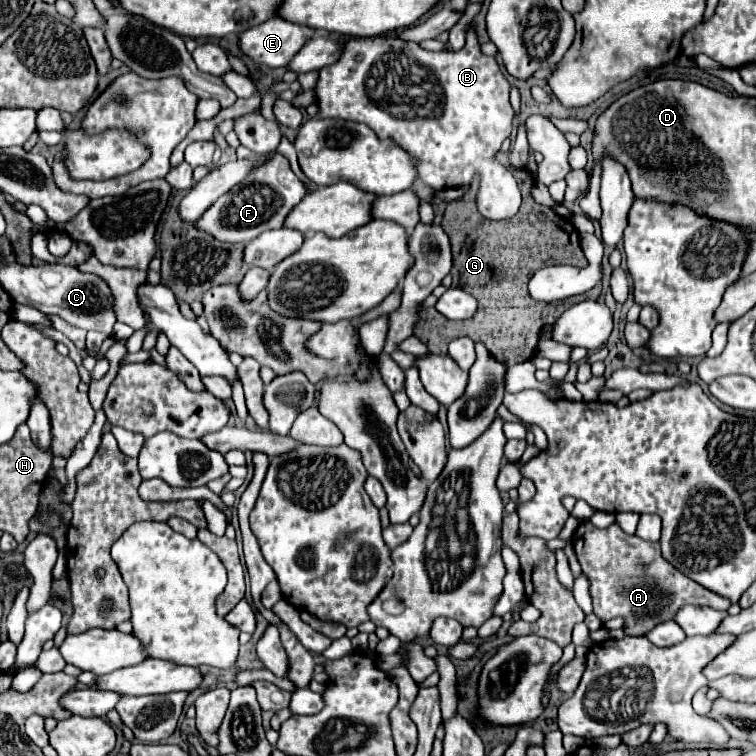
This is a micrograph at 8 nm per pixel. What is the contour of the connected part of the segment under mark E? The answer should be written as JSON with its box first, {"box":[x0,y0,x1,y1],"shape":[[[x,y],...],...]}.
{"box":[239,17,315,67],"shape":[[[273,17],[257,27],[247,29],[241,35],[239,47],[257,65],[263,67],[287,67],[289,59],[301,51],[305,41],[313,37],[315,29],[287,23],[281,17]]]}

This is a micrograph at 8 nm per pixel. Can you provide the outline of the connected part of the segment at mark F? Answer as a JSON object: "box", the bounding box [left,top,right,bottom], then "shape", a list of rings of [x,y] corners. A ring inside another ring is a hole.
{"box":[197,155,307,243],"shape":[[[273,155],[265,165],[253,169],[239,185],[217,199],[197,221],[197,229],[207,231],[219,241],[249,243],[257,235],[269,229],[281,229],[289,211],[307,195],[303,181],[293,173],[289,161],[283,155]]]}

